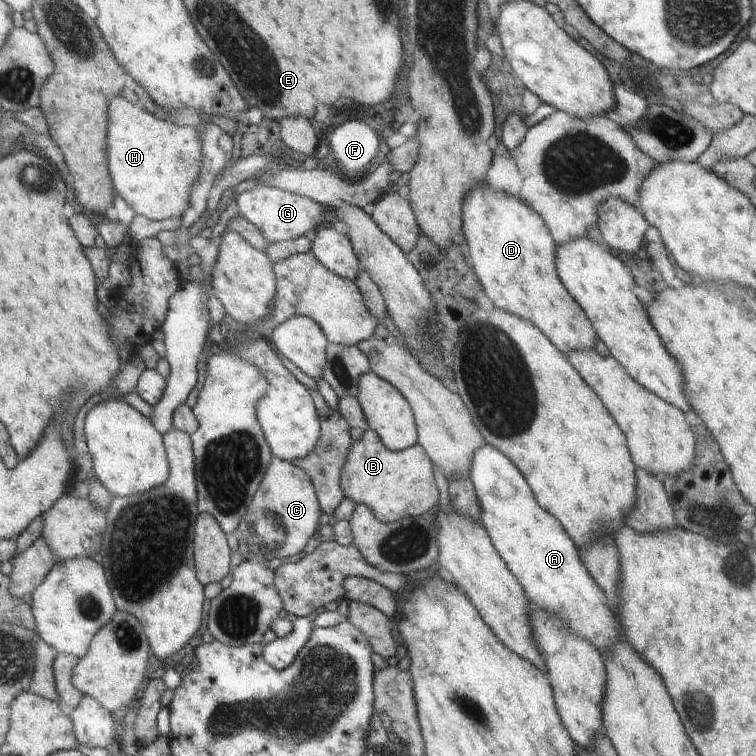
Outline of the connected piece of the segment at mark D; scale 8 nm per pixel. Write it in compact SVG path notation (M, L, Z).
M486 182L474 187L464 202L462 230L462 238L465 240L474 272L477 272L478 278L482 280L482 290L492 300L494 307L526 317L532 324L537 325L566 357L574 351L594 350L596 330L586 316L585 309L562 284L556 270L558 251L554 252L556 244L549 225L518 193L497 191Z

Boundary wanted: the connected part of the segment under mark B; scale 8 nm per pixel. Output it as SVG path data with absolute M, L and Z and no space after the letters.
M372 429L364 431L357 441L353 441L341 484L346 498L369 506L377 520L386 523L429 514L439 500L432 462L422 445L416 443L404 451L390 450Z

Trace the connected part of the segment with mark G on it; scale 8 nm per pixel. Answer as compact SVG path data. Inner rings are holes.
M278 187L243 190L236 201L239 214L254 224L270 243L297 239L314 228L322 218L322 208L316 201Z

